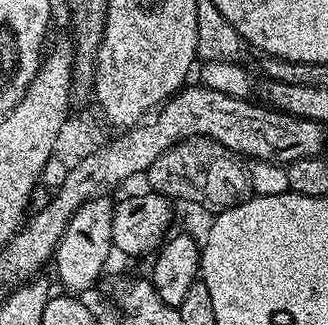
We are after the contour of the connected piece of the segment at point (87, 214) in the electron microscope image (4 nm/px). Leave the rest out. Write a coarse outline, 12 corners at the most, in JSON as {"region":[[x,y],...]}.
{"region":[[86,201],[69,219],[53,266],[83,295],[113,254],[112,202]]}

